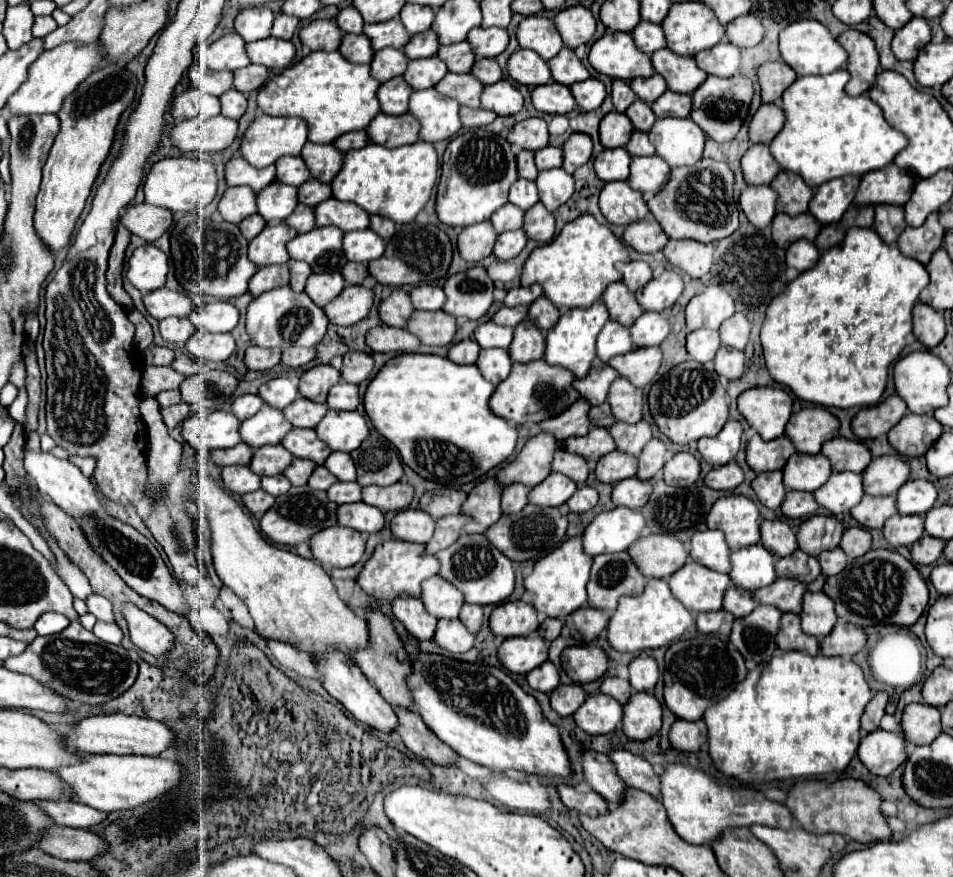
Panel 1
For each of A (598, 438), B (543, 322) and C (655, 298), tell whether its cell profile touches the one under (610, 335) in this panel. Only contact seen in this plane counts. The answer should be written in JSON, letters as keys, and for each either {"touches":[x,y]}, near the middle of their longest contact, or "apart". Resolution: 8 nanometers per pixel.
{"A":"apart","B":"apart","C":"apart"}

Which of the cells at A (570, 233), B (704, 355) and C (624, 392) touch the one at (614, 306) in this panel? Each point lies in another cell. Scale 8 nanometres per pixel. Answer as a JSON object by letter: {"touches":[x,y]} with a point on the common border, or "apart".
{"A":{"touches":[607,286]},"B":"apart","C":"apart"}

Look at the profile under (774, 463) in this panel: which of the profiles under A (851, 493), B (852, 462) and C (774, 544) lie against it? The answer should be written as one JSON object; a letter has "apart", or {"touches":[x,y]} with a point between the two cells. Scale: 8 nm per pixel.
{"A":"apart","B":"apart","C":"apart"}

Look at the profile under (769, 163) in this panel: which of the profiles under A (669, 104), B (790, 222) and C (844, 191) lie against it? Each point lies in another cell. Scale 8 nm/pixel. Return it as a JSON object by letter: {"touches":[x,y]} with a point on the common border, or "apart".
{"A":"apart","B":"apart","C":"apart"}

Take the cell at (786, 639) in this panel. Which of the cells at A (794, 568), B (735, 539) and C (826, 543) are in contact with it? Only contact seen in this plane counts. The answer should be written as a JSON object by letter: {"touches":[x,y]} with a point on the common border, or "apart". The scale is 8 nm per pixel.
{"A":"apart","B":"apart","C":"apart"}

